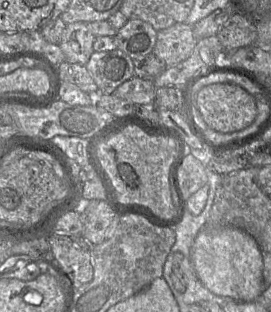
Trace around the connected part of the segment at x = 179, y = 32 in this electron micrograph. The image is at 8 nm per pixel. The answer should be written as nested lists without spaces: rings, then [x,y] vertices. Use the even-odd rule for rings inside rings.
[[[183,22],[158,31],[153,54],[166,67],[176,66],[191,55],[197,43],[193,26]]]

